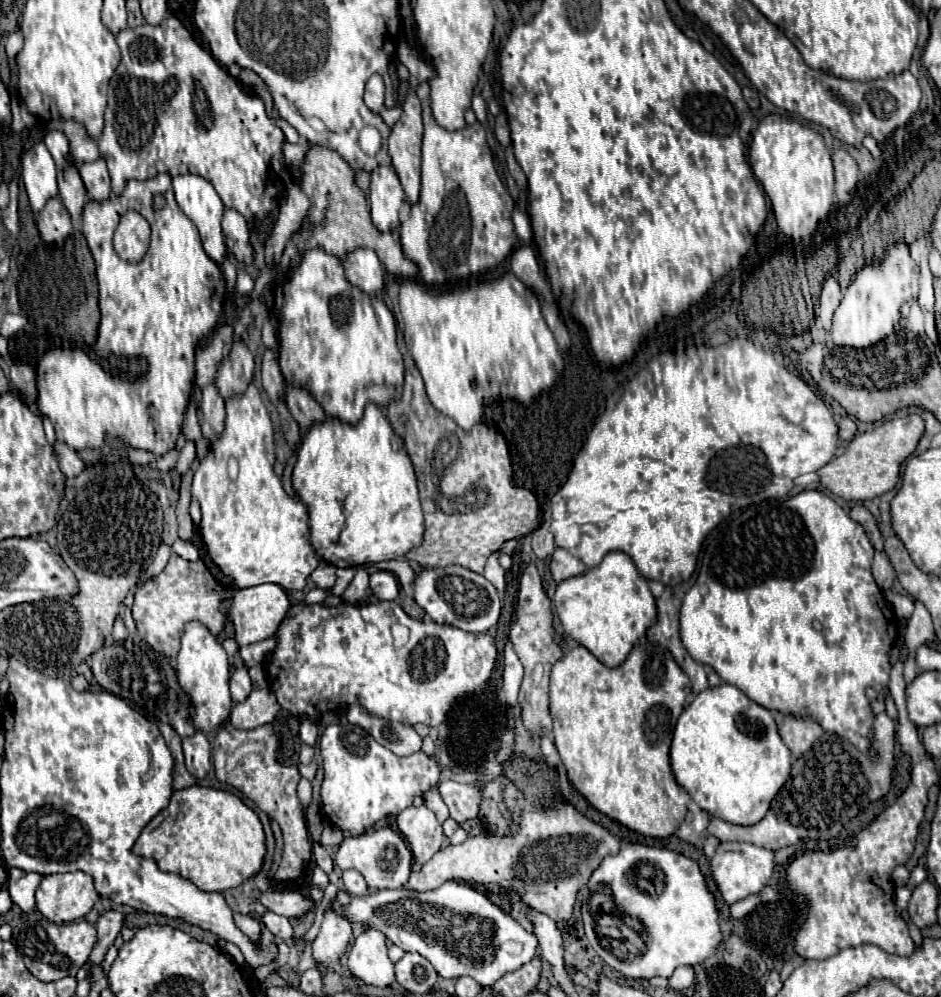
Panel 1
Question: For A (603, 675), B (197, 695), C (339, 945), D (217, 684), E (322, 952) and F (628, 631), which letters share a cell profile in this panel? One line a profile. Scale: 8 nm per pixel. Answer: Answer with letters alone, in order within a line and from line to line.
A
B D
C E
F

